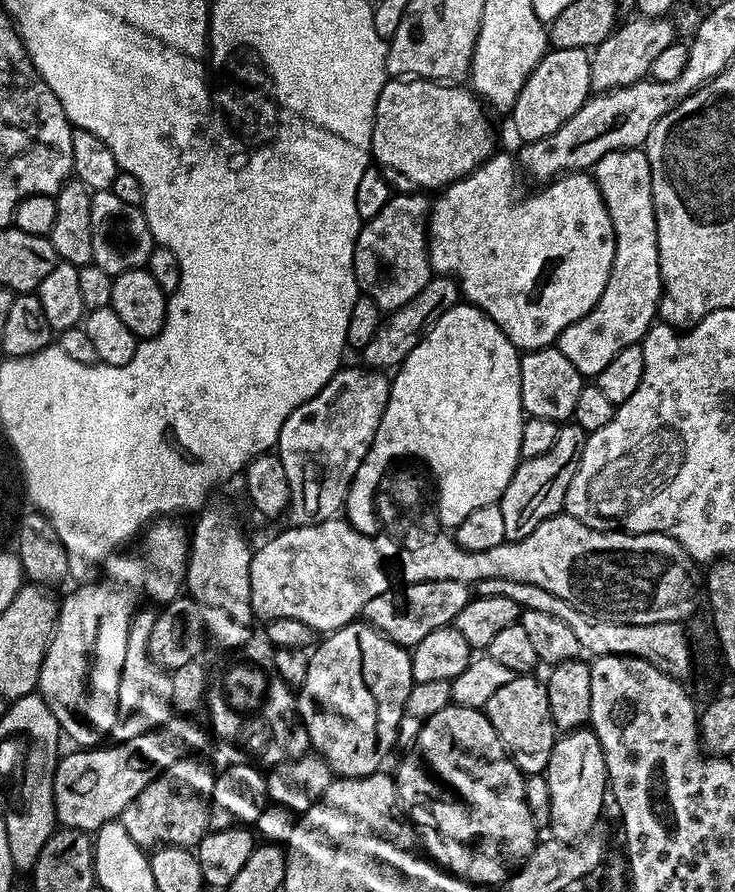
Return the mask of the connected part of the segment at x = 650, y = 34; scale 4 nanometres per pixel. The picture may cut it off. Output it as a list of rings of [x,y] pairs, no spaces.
[[[625,19],[597,48],[591,49],[590,82],[593,93],[613,92],[615,88],[625,88],[645,79],[652,71],[654,58],[658,58],[658,54],[677,39],[671,19],[635,19]]]

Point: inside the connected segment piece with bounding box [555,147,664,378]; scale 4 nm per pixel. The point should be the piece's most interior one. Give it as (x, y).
(630, 304)

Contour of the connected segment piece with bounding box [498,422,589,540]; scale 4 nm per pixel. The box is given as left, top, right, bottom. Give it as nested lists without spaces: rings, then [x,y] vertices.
[[[574,422],[561,423],[557,441],[550,450],[537,457],[521,459],[516,465],[514,474],[498,501],[506,525],[505,540],[526,538],[534,534],[534,530],[538,530],[538,526],[542,526],[542,522],[546,522],[551,516],[561,515],[566,490],[570,490],[570,482],[582,462],[582,450],[586,450],[588,437],[589,433],[584,432],[582,426]]]

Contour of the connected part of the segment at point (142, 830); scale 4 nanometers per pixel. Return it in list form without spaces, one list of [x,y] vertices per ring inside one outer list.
[[[185,758],[174,762],[162,775],[154,778],[118,818],[126,826],[126,834],[145,850],[157,846],[195,849],[210,831],[212,795],[217,773],[200,758]]]

